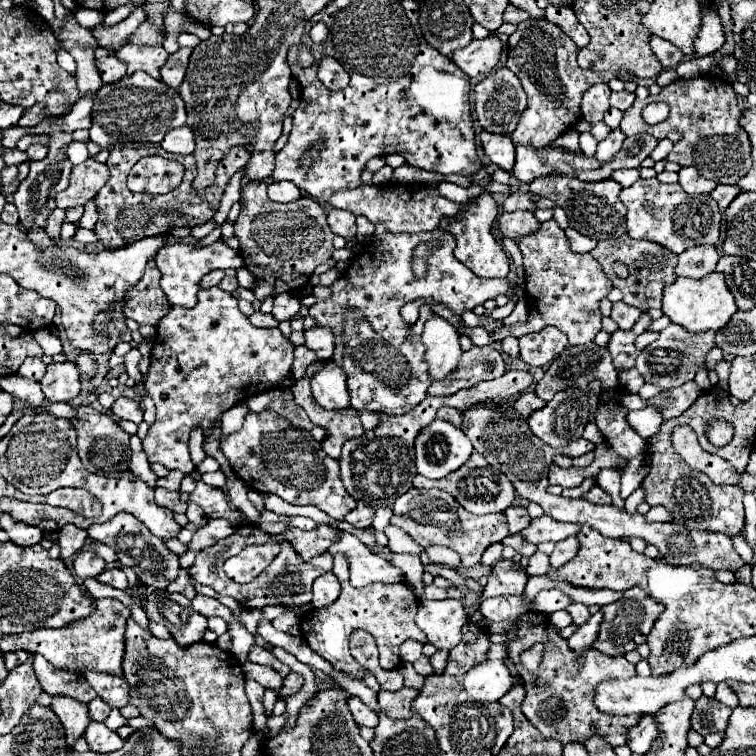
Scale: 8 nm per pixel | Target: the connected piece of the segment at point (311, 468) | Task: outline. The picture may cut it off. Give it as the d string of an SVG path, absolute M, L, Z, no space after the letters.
M273 410L259 414L247 412L243 428L221 438L221 450L227 456L233 472L249 490L263 494L271 492L297 506L317 506L335 520L345 520L345 516L355 508L353 496L347 494L341 482L339 462L329 458L307 430L293 426Z

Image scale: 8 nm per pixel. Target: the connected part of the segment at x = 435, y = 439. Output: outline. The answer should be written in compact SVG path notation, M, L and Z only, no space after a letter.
M435 418L415 440L417 472L425 478L439 480L461 468L473 452L471 440L461 428Z

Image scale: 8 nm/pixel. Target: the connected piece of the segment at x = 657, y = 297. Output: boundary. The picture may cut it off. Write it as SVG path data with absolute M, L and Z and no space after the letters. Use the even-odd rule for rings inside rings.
M623 234L621 238L615 238L615 240L601 240L597 244L597 248L591 252L591 256L597 262L603 264L605 274L613 280L615 288L619 288L623 292L623 302L629 304L629 306L637 306L643 312L649 310L649 308L661 308L663 288L677 280L677 274L675 274L677 254L673 254L671 250L663 248L657 242L633 240L633 238L629 238L629 234ZM615 262L623 262L629 268L629 276L627 278L619 278L613 272L613 264Z

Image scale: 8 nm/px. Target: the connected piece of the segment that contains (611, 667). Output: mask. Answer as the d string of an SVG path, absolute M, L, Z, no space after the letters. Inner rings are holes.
M529 612L523 614L521 620L517 622L515 630L509 634L519 634L521 638L515 642L509 642L509 658L521 672L521 678L525 680L527 696L523 700L523 714L527 720L545 736L559 740L561 744L569 742L585 742L591 736L603 736L611 748L627 744L627 730L639 722L641 716L605 716L597 712L593 704L595 688L601 680L623 680L631 678L635 674L635 666L627 662L623 656L621 658L609 658L593 648L585 650L581 658L577 658L575 652L569 650L569 644L565 638L559 636L559 632L553 628L549 618L541 612ZM541 642L545 646L543 650L543 660L539 666L537 674L529 674L521 666L521 652L529 650L533 644ZM535 680L545 680L545 686L537 686Z

